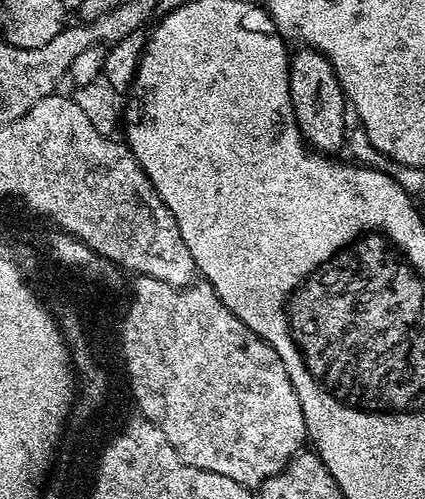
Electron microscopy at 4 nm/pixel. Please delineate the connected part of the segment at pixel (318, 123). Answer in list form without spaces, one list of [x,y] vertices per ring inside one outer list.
[[[299,47],[290,58],[290,93],[292,94],[292,106],[296,114],[296,122],[302,131],[302,139],[314,149],[323,154],[334,154],[334,151],[342,144],[346,136],[346,112],[348,116],[348,101],[342,92],[340,82],[336,78],[333,66],[328,62],[324,54],[317,52],[315,48]]]

